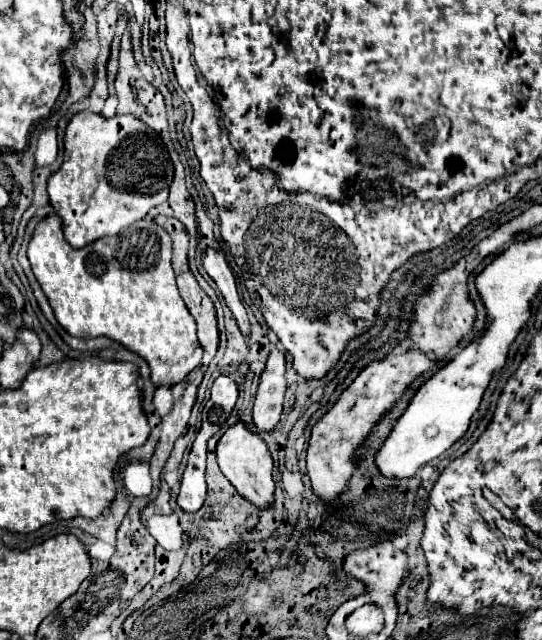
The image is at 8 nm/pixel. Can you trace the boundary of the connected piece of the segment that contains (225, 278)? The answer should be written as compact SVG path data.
M207 248L205 258L203 258L203 266L205 266L207 274L213 278L213 282L217 284L219 292L223 294L227 306L235 314L241 332L249 334L249 318L247 318L247 312L245 312L245 308L239 300L239 294L237 294L237 288L235 288L235 278L233 278L231 268L225 262L225 256L221 252L213 250L213 248Z

